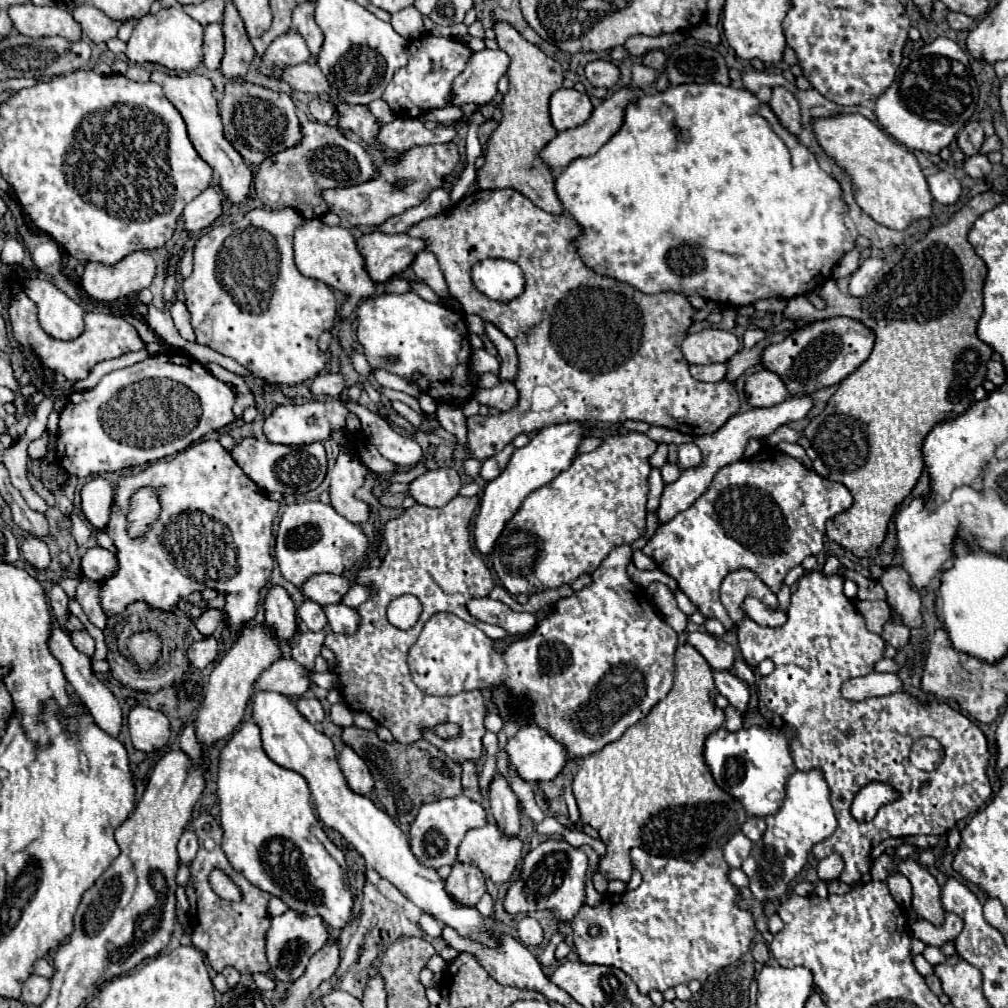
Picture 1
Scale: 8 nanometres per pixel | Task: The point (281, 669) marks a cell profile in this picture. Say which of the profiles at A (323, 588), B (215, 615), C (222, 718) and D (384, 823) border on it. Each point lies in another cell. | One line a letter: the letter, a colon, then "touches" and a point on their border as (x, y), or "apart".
A: apart
B: apart
C: touches (262, 672)
D: touches (273, 691)

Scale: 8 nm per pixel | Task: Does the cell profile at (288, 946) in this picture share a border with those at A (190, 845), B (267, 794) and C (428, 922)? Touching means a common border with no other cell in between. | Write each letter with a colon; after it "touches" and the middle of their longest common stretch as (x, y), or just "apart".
A: apart
B: touches (309, 915)
C: apart

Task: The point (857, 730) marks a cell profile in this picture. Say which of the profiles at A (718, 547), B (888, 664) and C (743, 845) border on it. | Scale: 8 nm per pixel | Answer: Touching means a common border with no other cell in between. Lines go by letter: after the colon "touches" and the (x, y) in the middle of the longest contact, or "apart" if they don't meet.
A: touches (720, 587)
B: touches (875, 662)
C: apart

